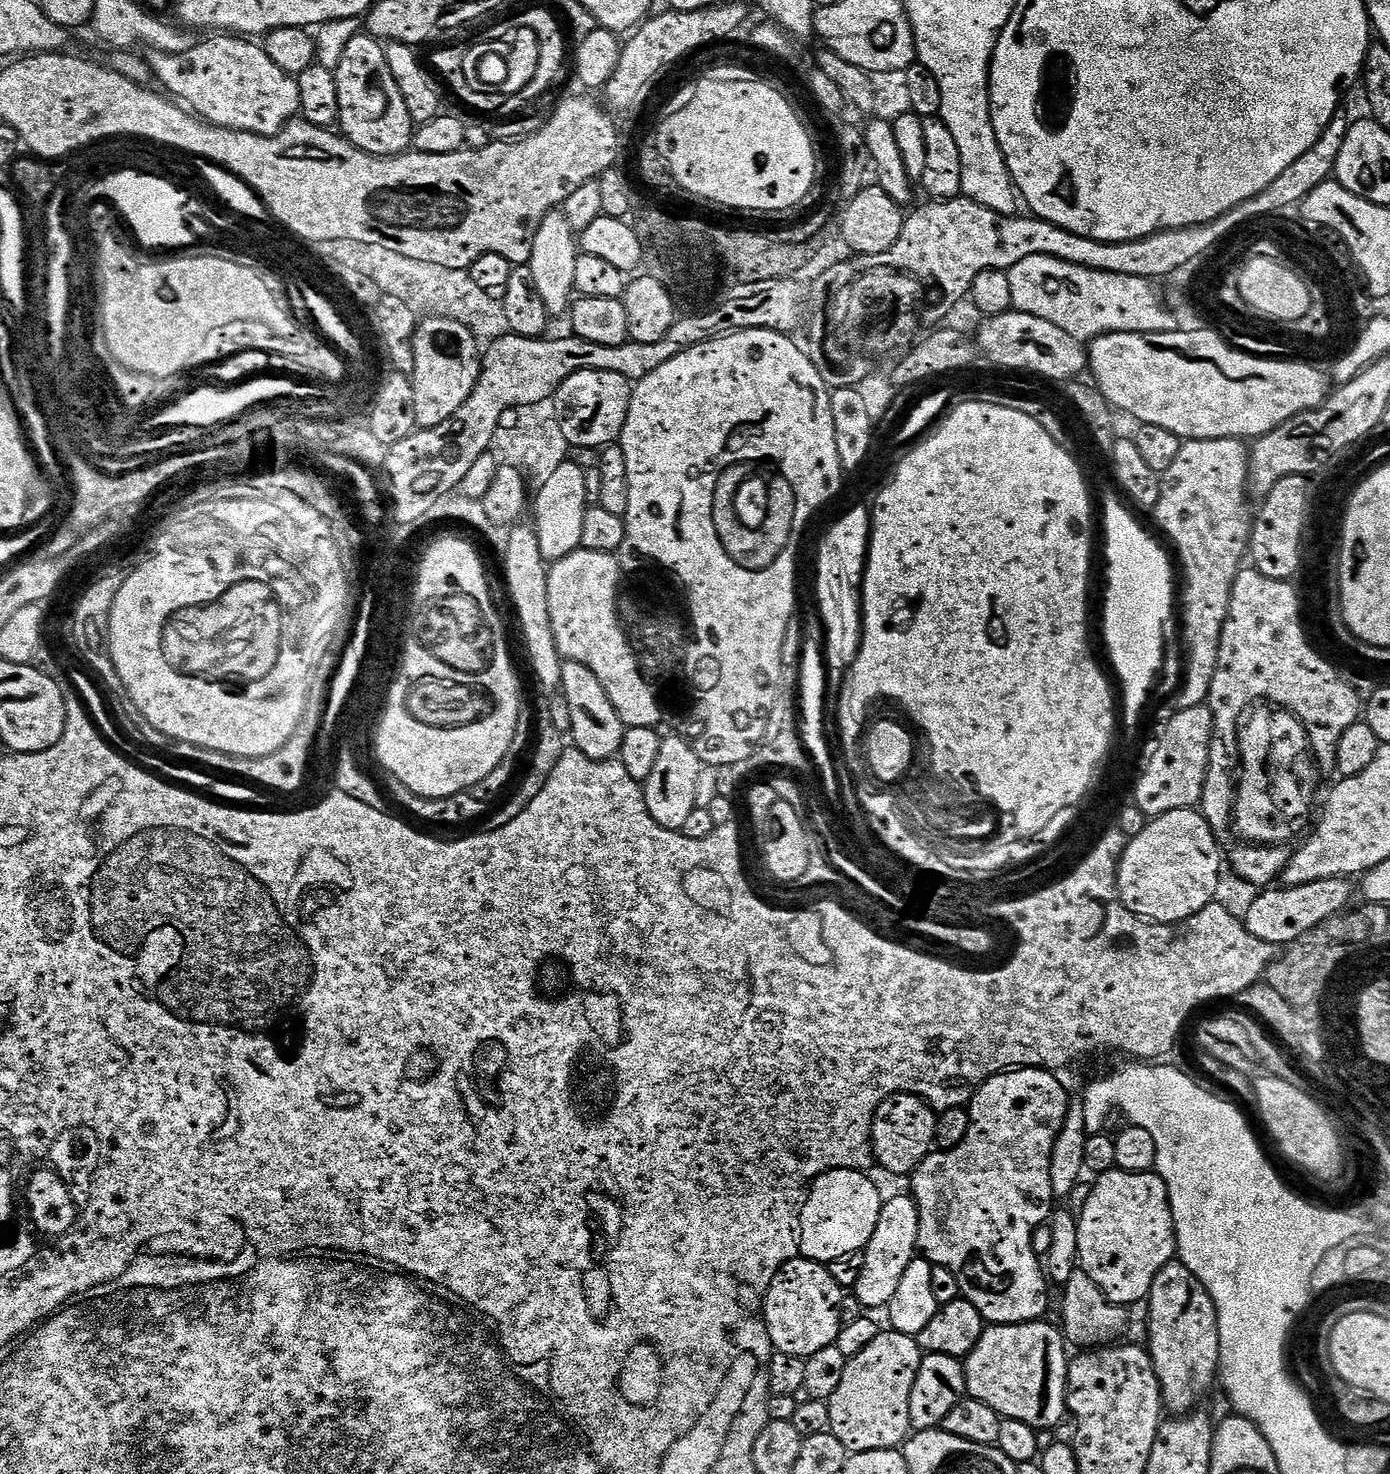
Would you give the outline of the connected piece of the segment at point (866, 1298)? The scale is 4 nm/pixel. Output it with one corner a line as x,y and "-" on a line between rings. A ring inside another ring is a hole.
911,1195
904,1196
888,1196
884,1201
884,1208
880,1211
880,1221
874,1230
874,1234
870,1238
868,1247
864,1249
862,1255
864,1265
861,1273
858,1274
854,1287
854,1295
864,1310
870,1308
887,1309
891,1304
894,1294
898,1294
898,1284
902,1282
902,1276
906,1274
906,1270
910,1266
910,1262
917,1259
918,1245
920,1243
920,1211
916,1205
916,1201

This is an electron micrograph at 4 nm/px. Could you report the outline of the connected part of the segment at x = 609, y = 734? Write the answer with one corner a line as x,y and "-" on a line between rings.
564,660
559,691
570,704
571,743
580,748
582,754
595,760
619,757
625,726
622,718
618,718
618,710
614,710
610,698
606,698
606,690
602,690
602,682
598,682
594,670
590,670
590,666
582,666
582,662

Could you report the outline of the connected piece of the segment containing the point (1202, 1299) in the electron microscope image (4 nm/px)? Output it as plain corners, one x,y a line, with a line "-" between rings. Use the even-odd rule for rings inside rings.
1167,1264
1154,1278
1152,1295
1149,1299
1148,1338
1146,1347
1152,1353
1152,1361
1160,1379
1164,1395
1164,1407
1172,1414
1188,1414
1208,1396
1212,1383
1217,1383
1220,1370
1220,1330
1216,1303
1212,1300
1194,1273
1185,1264

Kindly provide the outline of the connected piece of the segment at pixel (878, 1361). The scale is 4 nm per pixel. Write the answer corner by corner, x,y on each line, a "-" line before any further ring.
884,1330
866,1350
847,1361
842,1382
827,1401
830,1430
849,1454
899,1449
908,1439
913,1431
910,1396
924,1358
925,1353
916,1337

